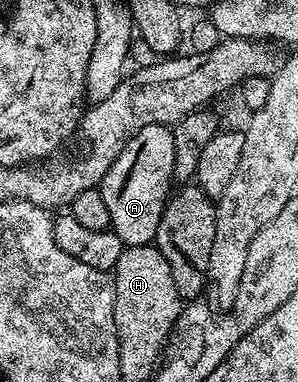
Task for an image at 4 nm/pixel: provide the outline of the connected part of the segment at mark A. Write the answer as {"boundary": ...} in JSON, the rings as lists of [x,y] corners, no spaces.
{"boundary":[[[147,125],[139,129],[107,169],[99,190],[111,213],[110,228],[126,247],[147,247],[156,240],[159,221],[171,195],[169,183],[174,182],[174,169],[175,137],[172,130],[163,125]]]}

